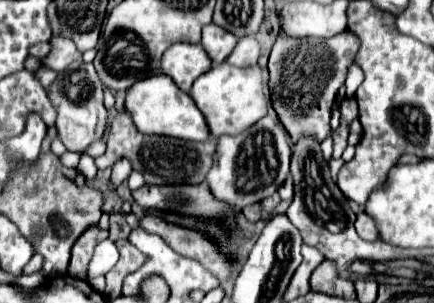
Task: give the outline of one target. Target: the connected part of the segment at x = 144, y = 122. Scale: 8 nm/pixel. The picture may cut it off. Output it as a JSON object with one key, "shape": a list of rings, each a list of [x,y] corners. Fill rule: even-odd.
{"shape":[[[156,74],[152,78],[136,82],[126,94],[126,110],[130,112],[136,128],[144,134],[162,134],[194,142],[206,142],[210,138],[206,118],[198,110],[192,96],[182,92],[166,74]]]}

